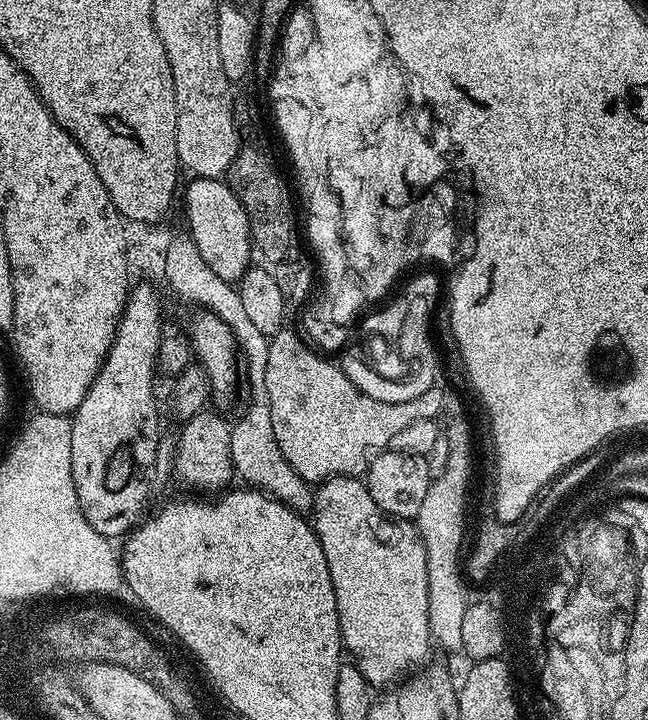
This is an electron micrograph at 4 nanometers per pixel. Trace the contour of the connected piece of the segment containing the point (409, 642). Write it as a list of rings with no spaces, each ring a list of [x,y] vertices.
[[[331,476],[315,489],[310,509],[311,519],[314,521],[316,537],[326,554],[326,566],[330,566],[330,582],[334,586],[334,594],[338,602],[338,618],[340,619],[340,639],[343,647],[350,655],[351,663],[372,683],[373,689],[384,690],[397,682],[403,681],[413,670],[420,670],[429,663],[434,641],[430,622],[428,621],[428,571],[426,570],[426,548],[420,537],[415,523],[398,520],[395,516],[388,515],[374,502],[367,483],[363,479],[354,476]]]

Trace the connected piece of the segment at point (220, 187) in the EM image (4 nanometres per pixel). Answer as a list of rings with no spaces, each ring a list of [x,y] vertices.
[[[205,176],[189,179],[188,189],[183,189],[184,216],[188,219],[187,235],[191,236],[194,246],[198,246],[202,253],[206,266],[218,274],[218,278],[239,282],[246,275],[248,269],[254,264],[254,245],[252,243],[252,231],[250,230],[250,218],[246,218],[246,210],[242,202],[234,194],[232,187],[223,179],[211,180]]]

